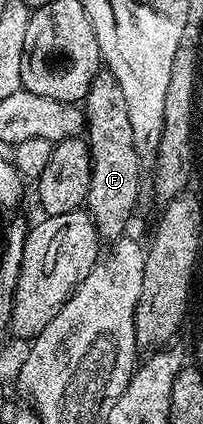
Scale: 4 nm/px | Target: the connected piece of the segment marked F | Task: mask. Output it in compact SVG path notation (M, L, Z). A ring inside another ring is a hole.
M98 73L84 99L83 108L83 133L87 138L91 163L87 212L93 218L98 237L116 239L126 232L125 224L137 205L137 196L141 193L143 162L135 151L135 135L131 135L131 119L127 119L127 103L123 103L123 91L119 91L119 83L110 73Z

